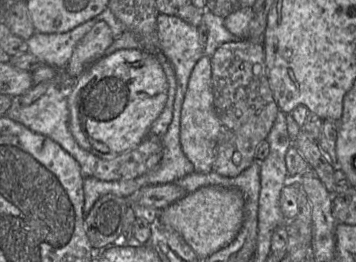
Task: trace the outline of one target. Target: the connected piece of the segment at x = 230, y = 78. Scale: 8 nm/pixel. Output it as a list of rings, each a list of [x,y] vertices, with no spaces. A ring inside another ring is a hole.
[[[239,39],[222,44],[211,57],[215,108],[220,120],[213,171],[236,177],[256,159],[259,144],[266,140],[279,108],[270,87],[262,44]]]

